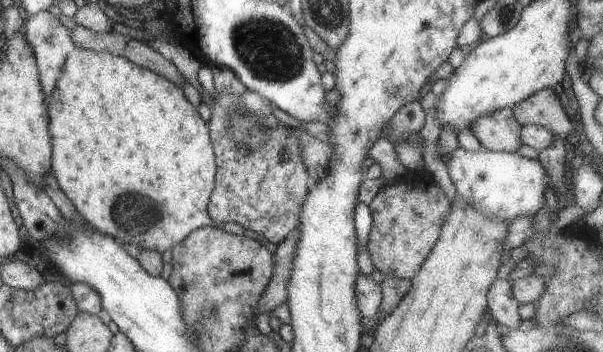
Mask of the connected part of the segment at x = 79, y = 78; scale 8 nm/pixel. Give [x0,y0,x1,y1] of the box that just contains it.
[47,47,216,253]

